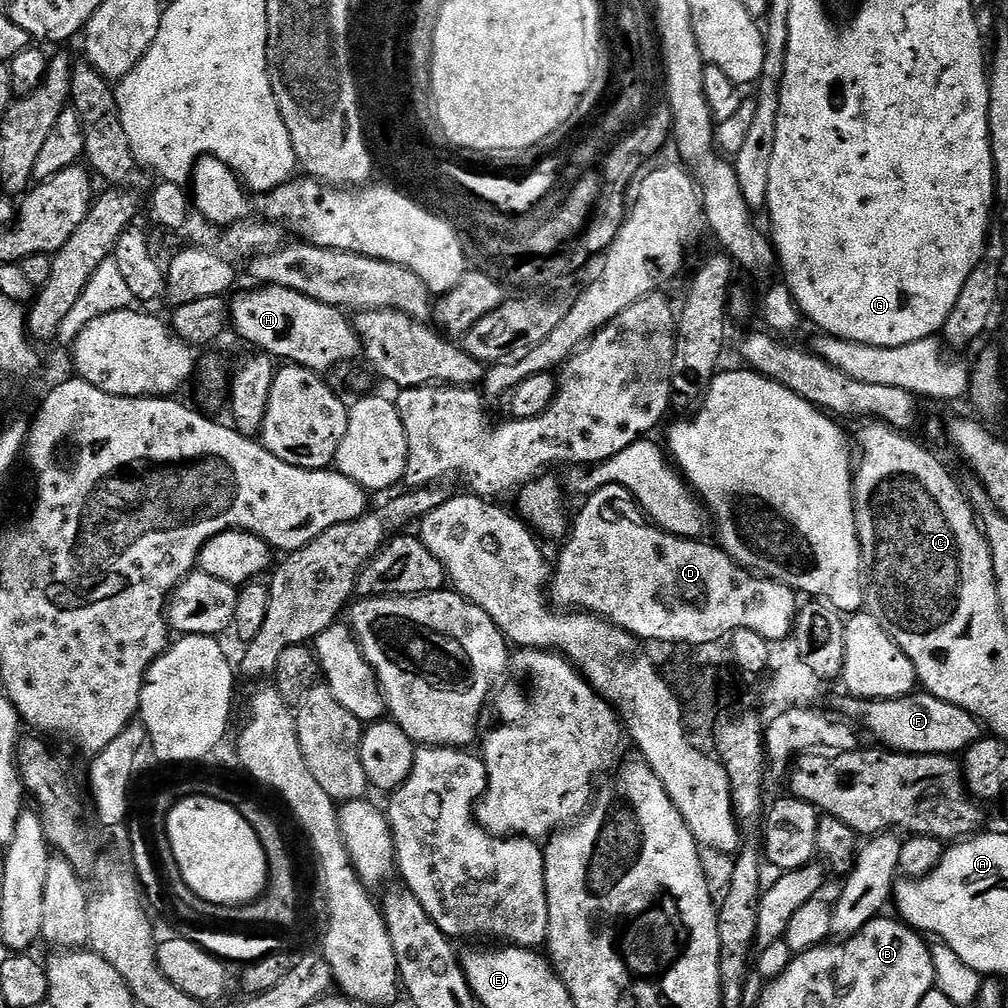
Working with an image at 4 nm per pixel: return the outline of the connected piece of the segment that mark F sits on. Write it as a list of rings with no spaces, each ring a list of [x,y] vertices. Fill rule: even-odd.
[[[923,690],[910,696],[899,696],[897,700],[844,698],[838,712],[853,722],[859,722],[862,728],[864,723],[863,731],[868,731],[876,739],[873,741],[879,742],[885,749],[909,752],[912,756],[934,754],[955,757],[965,752],[982,736],[980,721],[966,710],[962,710],[962,706],[954,706]]]

